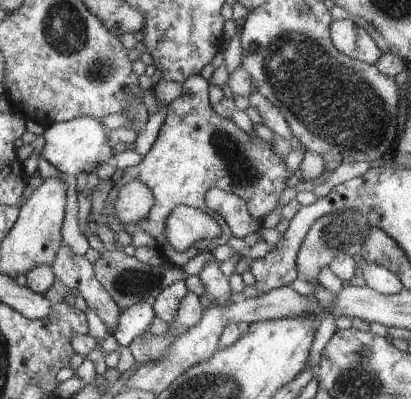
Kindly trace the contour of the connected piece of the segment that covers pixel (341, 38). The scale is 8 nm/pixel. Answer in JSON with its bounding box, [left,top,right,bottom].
[330,16,383,65]

